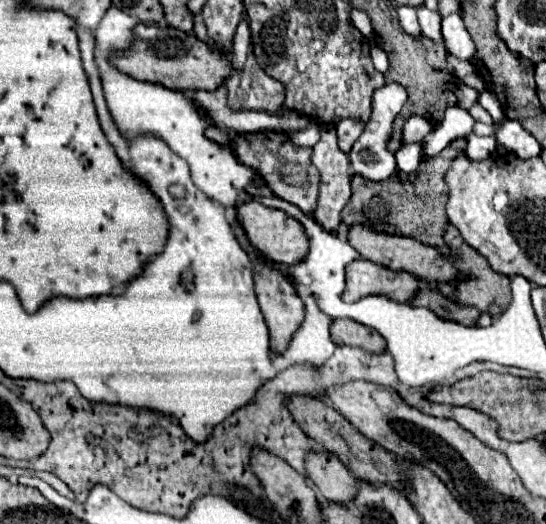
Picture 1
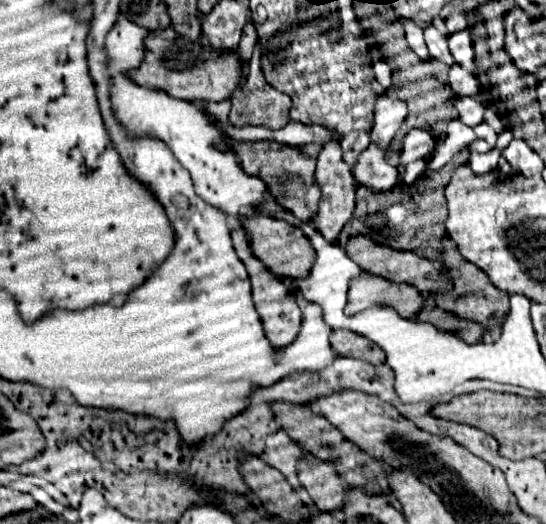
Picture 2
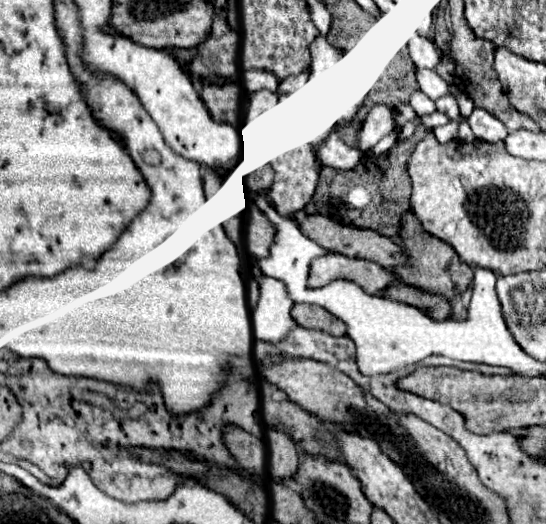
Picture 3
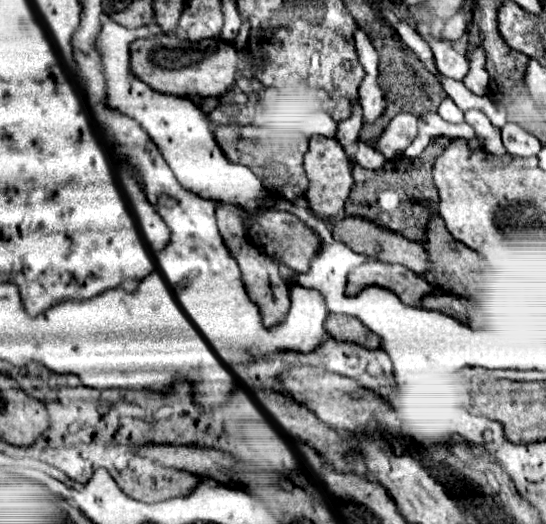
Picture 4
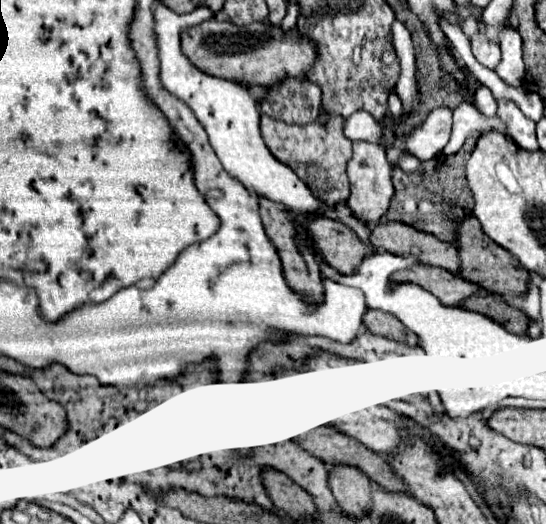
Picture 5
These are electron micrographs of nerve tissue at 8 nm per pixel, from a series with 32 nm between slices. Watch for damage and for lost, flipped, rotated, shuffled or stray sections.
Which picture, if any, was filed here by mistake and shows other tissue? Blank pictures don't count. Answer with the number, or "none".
none

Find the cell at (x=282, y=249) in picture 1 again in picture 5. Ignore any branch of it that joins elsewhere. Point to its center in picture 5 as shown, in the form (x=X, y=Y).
(x=342, y=250)

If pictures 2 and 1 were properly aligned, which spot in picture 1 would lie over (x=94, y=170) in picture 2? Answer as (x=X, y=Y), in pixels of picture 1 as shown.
(x=92, y=161)

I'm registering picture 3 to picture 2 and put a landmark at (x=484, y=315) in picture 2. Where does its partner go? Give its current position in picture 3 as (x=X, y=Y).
(x=448, y=291)

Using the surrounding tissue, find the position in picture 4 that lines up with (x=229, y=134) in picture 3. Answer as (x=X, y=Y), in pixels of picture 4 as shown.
(x=245, y=178)

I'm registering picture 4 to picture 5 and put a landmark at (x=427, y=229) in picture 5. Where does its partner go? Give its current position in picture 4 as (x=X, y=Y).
(x=389, y=223)

